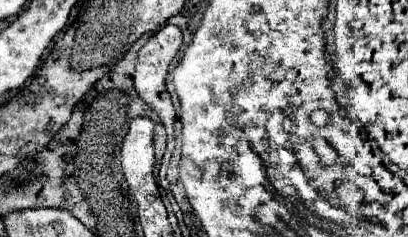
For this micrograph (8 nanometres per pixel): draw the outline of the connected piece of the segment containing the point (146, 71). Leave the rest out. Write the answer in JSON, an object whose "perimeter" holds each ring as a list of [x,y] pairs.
{"perimeter":[[[164,26],[162,30],[158,30],[138,52],[138,64],[136,64],[136,72],[134,72],[134,90],[136,94],[158,114],[158,118],[162,120],[168,140],[166,140],[166,152],[172,154],[174,150],[174,120],[176,120],[176,112],[170,100],[170,94],[166,92],[164,80],[166,80],[166,72],[168,66],[172,62],[172,58],[178,54],[182,46],[182,32],[178,26]]]}

